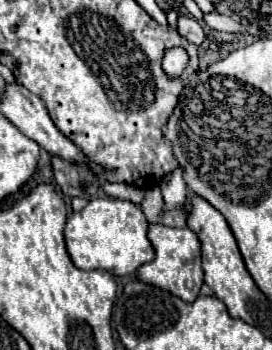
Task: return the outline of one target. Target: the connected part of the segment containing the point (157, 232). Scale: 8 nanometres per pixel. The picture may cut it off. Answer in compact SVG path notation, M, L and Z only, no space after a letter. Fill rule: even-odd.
M148 223L148 239L154 247L156 257L154 257L154 261L138 267L138 279L148 285L170 291L172 295L180 297L186 303L194 303L194 299L198 297L200 287L204 283L204 273L202 273L202 265L200 265L200 241L196 237L196 233L190 231L188 227L172 229L172 227L164 227L158 223Z

